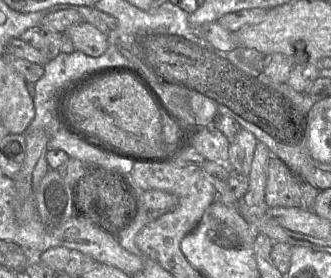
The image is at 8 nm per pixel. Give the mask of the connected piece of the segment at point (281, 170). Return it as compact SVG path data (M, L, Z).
M271 156L267 164L265 203L273 207L303 207L302 195L296 176L278 157Z

